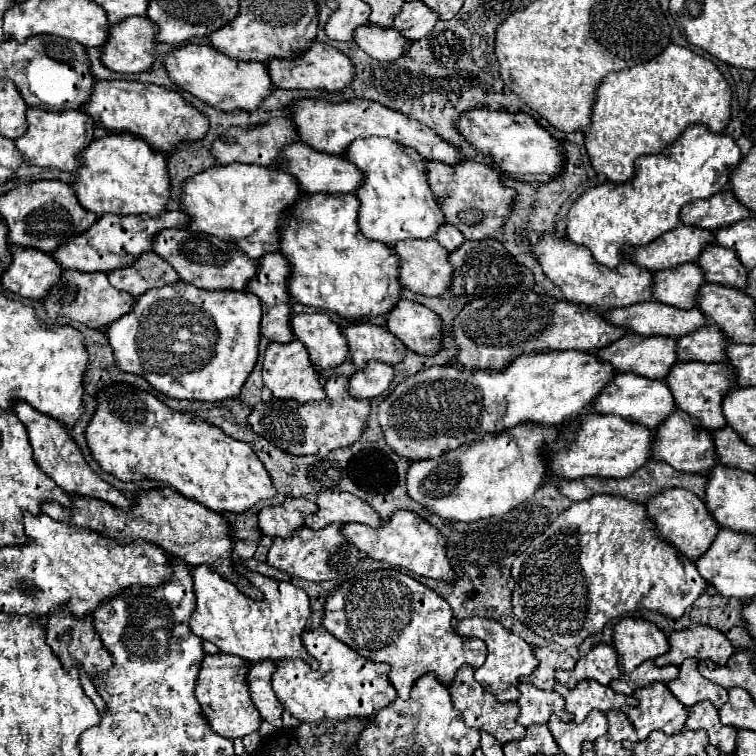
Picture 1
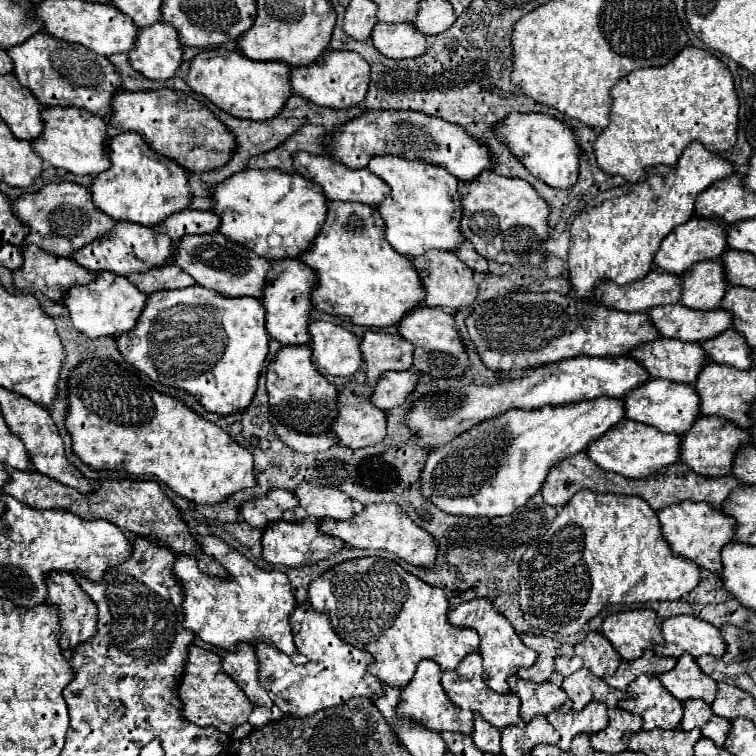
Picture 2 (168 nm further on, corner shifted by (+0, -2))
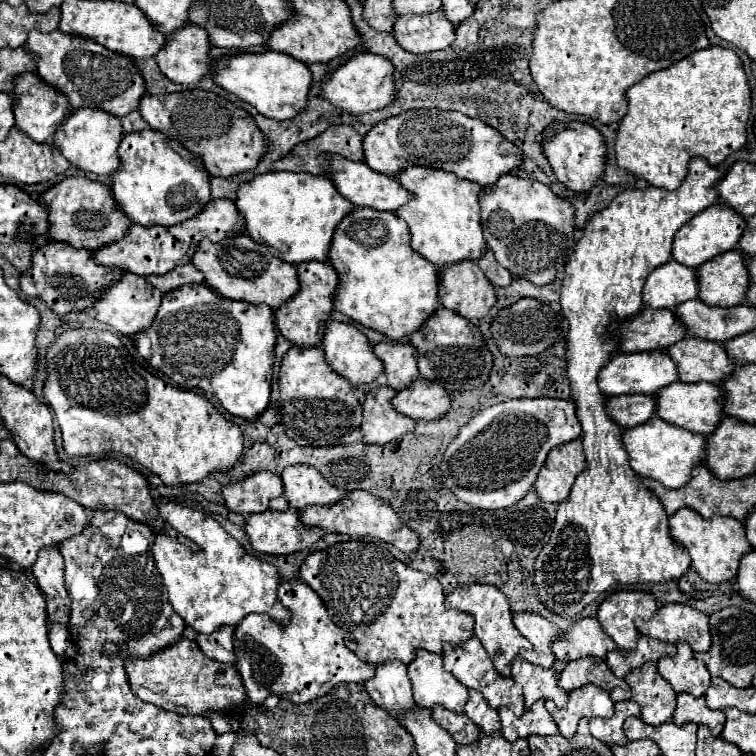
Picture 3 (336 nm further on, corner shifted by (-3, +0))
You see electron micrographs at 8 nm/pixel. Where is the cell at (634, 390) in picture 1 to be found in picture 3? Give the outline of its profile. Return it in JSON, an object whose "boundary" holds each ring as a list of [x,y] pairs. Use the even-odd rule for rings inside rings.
{"boundary":[[[676,381],[664,389],[660,389],[656,395],[660,395],[660,411],[656,415],[660,419],[666,419],[668,423],[676,423],[682,429],[688,429],[692,433],[700,433],[704,437],[712,435],[718,423],[724,419],[724,391],[720,385],[714,383],[682,383]]]}

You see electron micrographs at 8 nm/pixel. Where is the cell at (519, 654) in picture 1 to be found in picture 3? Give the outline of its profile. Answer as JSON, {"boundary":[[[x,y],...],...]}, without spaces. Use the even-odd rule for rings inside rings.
{"boundary":[[[470,583],[470,585],[462,585],[454,591],[450,591],[446,595],[446,605],[452,609],[460,609],[460,611],[468,611],[474,617],[474,633],[478,635],[478,639],[484,643],[490,659],[494,661],[494,667],[500,675],[510,677],[510,665],[512,659],[520,653],[520,649],[532,649],[530,641],[526,637],[520,635],[520,631],[514,627],[512,623],[512,611],[508,605],[506,595],[494,587],[494,585],[480,585],[480,583]]]}

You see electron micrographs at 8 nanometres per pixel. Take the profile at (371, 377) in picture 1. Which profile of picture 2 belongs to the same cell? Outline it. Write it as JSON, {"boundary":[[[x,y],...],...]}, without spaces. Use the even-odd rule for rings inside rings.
{"boundary":[[[385,371],[373,387],[369,401],[379,409],[389,411],[391,407],[401,405],[415,389],[415,385],[417,373],[413,371]]]}

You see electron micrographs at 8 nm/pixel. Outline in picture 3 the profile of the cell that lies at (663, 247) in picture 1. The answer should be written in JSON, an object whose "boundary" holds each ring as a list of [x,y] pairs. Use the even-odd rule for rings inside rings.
{"boundary":[[[716,203],[706,207],[704,211],[700,211],[694,219],[690,219],[678,233],[674,239],[674,249],[672,249],[672,257],[676,261],[680,261],[686,267],[700,267],[702,263],[706,263],[708,259],[726,253],[728,249],[734,249],[736,243],[742,237],[742,231],[746,227],[744,217],[740,217],[736,211],[732,211],[732,207],[724,205],[724,203]]]}

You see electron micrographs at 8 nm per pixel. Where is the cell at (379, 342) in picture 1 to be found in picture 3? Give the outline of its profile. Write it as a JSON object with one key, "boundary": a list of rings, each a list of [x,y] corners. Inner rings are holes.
{"boundary":[[[386,341],[374,345],[376,357],[384,361],[384,377],[386,385],[400,391],[414,383],[420,373],[418,373],[418,353],[410,343],[398,343],[398,341]]]}

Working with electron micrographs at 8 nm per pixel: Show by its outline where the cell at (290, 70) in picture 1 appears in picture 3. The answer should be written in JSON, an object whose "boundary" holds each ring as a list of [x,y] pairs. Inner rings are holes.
{"boundary":[[[358,51],[354,57],[350,57],[344,65],[340,65],[336,71],[328,73],[328,77],[322,81],[322,97],[340,107],[342,111],[362,115],[368,111],[384,109],[396,99],[396,87],[394,87],[394,65],[382,55],[374,55],[368,51]]]}

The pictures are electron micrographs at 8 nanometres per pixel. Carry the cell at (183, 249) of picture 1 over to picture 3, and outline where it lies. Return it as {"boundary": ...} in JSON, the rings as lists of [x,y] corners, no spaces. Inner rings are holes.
{"boundary":[[[236,235],[220,243],[206,239],[204,243],[200,243],[192,265],[196,265],[206,275],[206,283],[222,297],[248,303],[266,303],[274,311],[282,303],[292,299],[292,295],[296,295],[300,289],[296,267],[278,259],[268,247],[252,241],[248,235]]]}

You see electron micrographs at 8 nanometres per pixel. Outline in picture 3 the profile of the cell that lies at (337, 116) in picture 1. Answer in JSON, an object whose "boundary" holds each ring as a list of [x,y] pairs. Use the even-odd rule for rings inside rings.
{"boundary":[[[410,109],[378,123],[364,137],[364,155],[368,167],[384,175],[396,177],[408,165],[422,165],[450,171],[482,187],[496,183],[500,175],[514,171],[522,163],[522,149],[502,137],[494,127],[464,113],[444,109]]]}

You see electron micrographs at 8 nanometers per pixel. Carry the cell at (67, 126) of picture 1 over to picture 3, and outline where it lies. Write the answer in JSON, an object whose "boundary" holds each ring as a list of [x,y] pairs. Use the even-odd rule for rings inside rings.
{"boundary":[[[76,109],[70,117],[60,125],[54,135],[54,143],[60,147],[62,155],[72,163],[82,167],[84,171],[96,175],[112,175],[120,167],[118,145],[122,141],[122,123],[118,117],[108,115],[106,111],[96,109]]]}

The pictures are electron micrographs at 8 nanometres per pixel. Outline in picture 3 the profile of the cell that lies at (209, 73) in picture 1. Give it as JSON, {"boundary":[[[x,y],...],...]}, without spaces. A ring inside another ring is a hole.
{"boundary":[[[264,51],[264,53],[238,53],[234,57],[222,59],[216,65],[216,83],[228,93],[234,93],[242,101],[254,105],[258,113],[270,119],[294,119],[304,111],[308,103],[308,91],[312,83],[312,73],[306,63],[292,59],[284,53]]]}

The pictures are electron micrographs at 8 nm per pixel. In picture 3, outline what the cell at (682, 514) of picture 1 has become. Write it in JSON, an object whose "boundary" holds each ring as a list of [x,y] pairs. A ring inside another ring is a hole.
{"boundary":[[[688,507],[684,511],[676,511],[676,515],[670,517],[670,533],[680,545],[686,547],[686,551],[692,557],[694,571],[708,583],[734,581],[740,557],[752,549],[752,545],[746,539],[742,521],[734,517],[702,519],[700,515],[696,515],[696,511],[688,511]]]}

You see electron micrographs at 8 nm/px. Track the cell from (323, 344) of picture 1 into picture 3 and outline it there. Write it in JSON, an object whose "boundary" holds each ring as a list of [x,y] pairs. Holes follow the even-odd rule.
{"boundary":[[[328,321],[326,323],[326,333],[324,333],[324,341],[322,341],[322,349],[326,353],[328,365],[340,373],[344,379],[350,379],[352,385],[364,385],[364,383],[372,383],[374,379],[378,379],[384,371],[384,363],[382,359],[378,359],[372,351],[372,343],[366,339],[366,335],[362,331],[358,331],[354,325],[350,323],[340,323],[340,321]]]}

